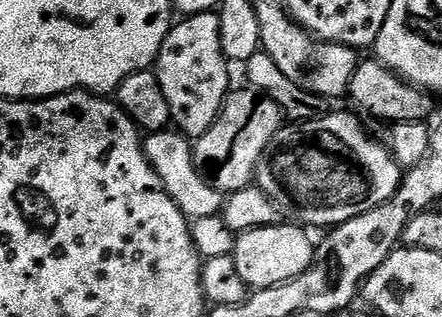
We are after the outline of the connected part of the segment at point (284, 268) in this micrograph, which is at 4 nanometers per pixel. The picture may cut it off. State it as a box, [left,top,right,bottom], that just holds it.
[234,225,317,291]

